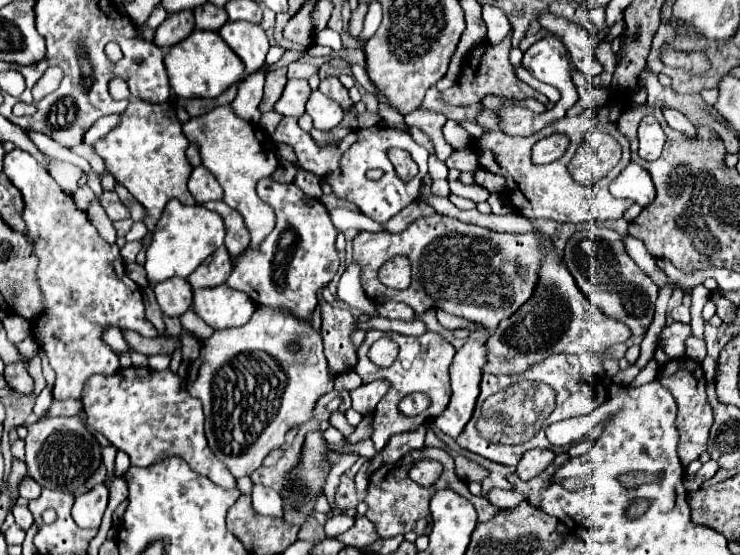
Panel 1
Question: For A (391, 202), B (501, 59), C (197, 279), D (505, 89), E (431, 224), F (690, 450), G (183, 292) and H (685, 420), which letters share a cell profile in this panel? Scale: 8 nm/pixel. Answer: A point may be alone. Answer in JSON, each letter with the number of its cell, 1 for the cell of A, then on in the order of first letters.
{"A":1,"B":2,"C":3,"D":2,"E":4,"F":5,"G":6,"H":5}

